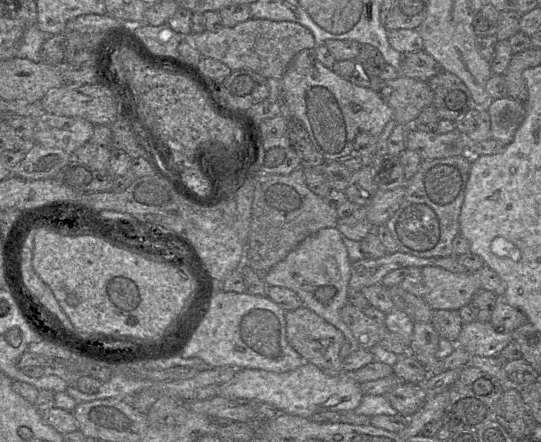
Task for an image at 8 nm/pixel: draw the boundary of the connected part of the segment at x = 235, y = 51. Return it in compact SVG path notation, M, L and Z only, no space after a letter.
M250 18L233 27L223 26L219 31L205 30L201 33L191 32L183 36L203 58L220 61L231 71L248 69L261 76L280 80L293 58L305 49L316 47L313 34L309 29L296 22L272 21L261 18Z

